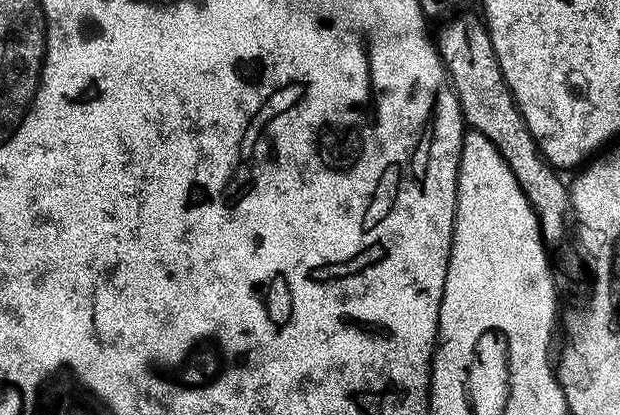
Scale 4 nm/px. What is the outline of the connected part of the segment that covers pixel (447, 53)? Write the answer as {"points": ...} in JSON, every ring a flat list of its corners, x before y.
{"points":[[459,16,453,17,452,19,454,20,449,19,447,22,444,22,449,22,449,24,442,25,440,33,435,33,434,43,437,52,440,54,440,60,444,64,444,69,448,72,448,82,456,94,456,101,460,103,460,114,464,117,465,125,471,131,482,134,486,138,490,138,490,142,494,142,494,146,502,154,506,166,510,166,510,170,514,174,518,186,524,191,530,203,532,203,532,208,536,212,536,218,540,222,541,236,551,238,551,236,564,236,567,232,569,235,569,185,567,183,563,184,560,181,561,173,545,160,542,153,540,153,540,147,534,142,534,138,522,118,520,108,516,105,514,94,502,74,502,66,498,66,498,58,494,54,494,46,490,42,487,23,479,17,476,19,472,16]]}

